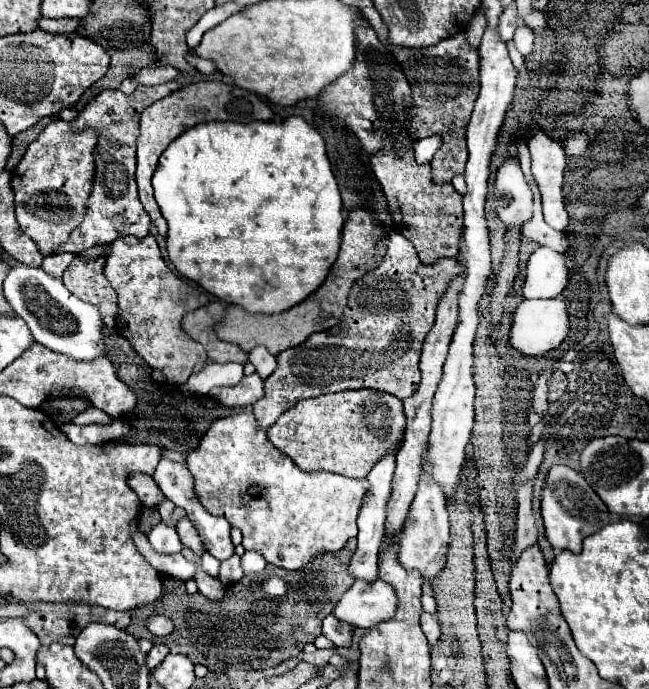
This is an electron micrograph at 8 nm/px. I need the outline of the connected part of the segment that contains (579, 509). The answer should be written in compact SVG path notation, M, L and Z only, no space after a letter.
M555 465L549 471L545 489L543 489L543 503L541 503L541 517L545 521L545 533L555 551L571 551L581 553L581 543L585 537L601 531L609 521L609 509L599 499L599 495L589 487L585 477L571 467Z

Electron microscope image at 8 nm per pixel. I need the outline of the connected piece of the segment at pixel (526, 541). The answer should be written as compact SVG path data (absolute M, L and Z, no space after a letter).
M527 481L519 487L517 499L519 499L519 513L517 513L517 531L513 545L515 559L525 547L535 545L537 541L537 525L533 517L533 481Z

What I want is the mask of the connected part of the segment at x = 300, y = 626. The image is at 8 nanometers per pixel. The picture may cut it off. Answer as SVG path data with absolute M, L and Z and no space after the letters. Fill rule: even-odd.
M351 539L351 541L347 541L347 545L341 551L319 555L319 557L315 557L315 561L311 565L305 565L301 571L285 571L285 569L279 569L275 565L269 565L265 569L265 575L261 575L259 579L277 575L277 577L285 579L287 585L289 585L289 593L287 595L273 597L273 599L269 595L265 595L263 591L259 591L259 589L255 589L255 591L251 589L251 585L253 585L251 579L253 577L245 577L245 581L229 585L225 589L225 597L221 601L209 601L201 593L189 595L185 585L183 585L183 581L179 581L175 577L169 577L169 575L163 575L161 577L161 581L163 581L163 595L153 605L139 605L139 607L129 611L131 625L127 627L127 633L133 635L135 639L149 639L155 645L157 643L165 643L171 653L185 655L195 665L197 663L205 665L209 671L269 669L269 667L281 665L283 661L287 661L291 657L297 657L307 643L313 643L313 639L321 635L321 621L335 609L335 605L341 599L341 595L353 585L355 579L347 573L347 567L349 567L351 555L355 553L355 547L357 547L357 539ZM155 613L167 615L175 623L175 629L173 629L171 635L155 637L155 635L149 633L145 623L147 623L147 617L155 615Z

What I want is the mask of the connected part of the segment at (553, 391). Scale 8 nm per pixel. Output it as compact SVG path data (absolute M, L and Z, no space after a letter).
M559 369L553 373L553 377L551 377L551 383L548 384L548 401L555 402L555 399L561 395L561 393L565 393L565 389L567 389L567 377L565 377L565 373L561 373Z

